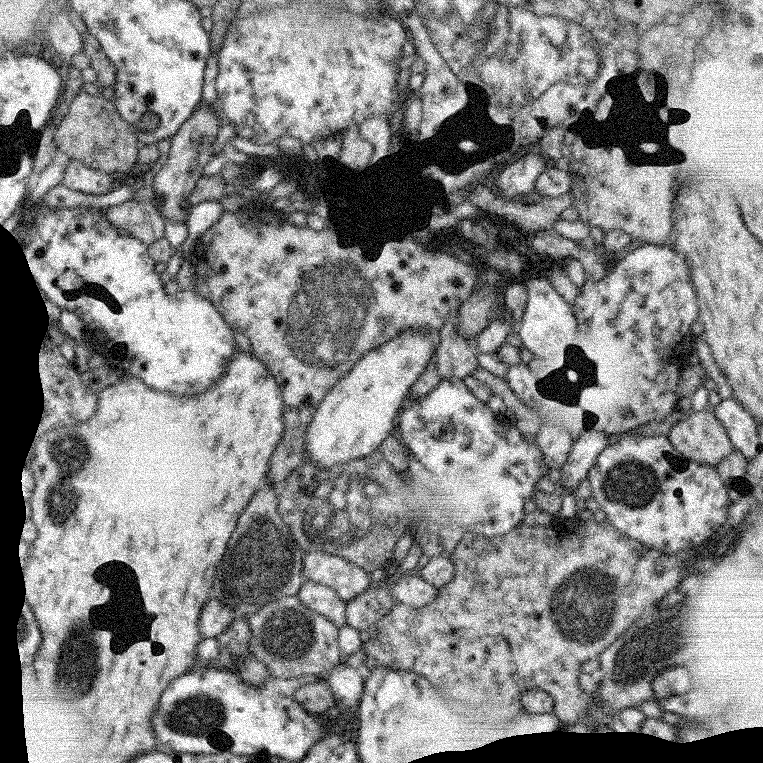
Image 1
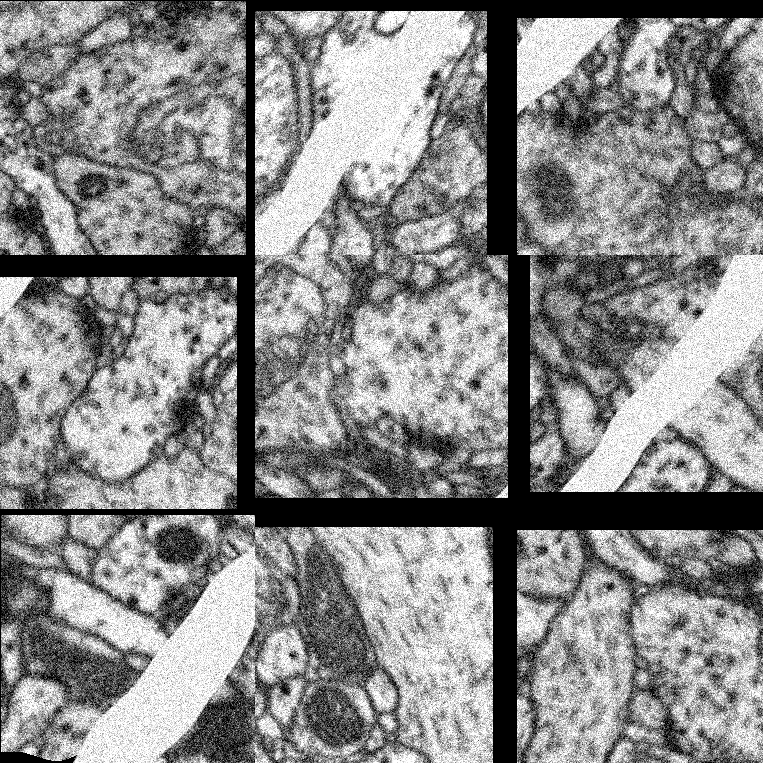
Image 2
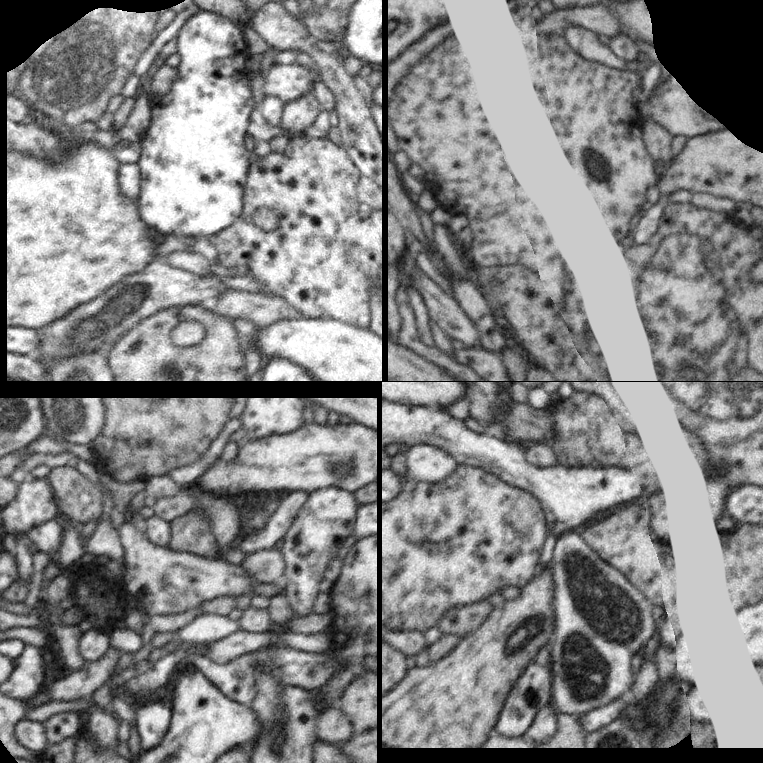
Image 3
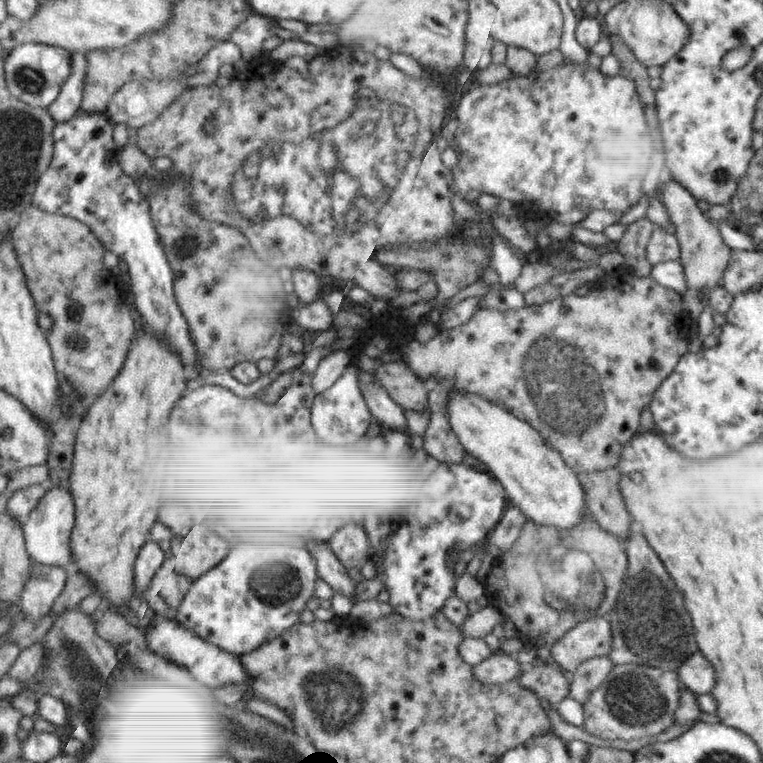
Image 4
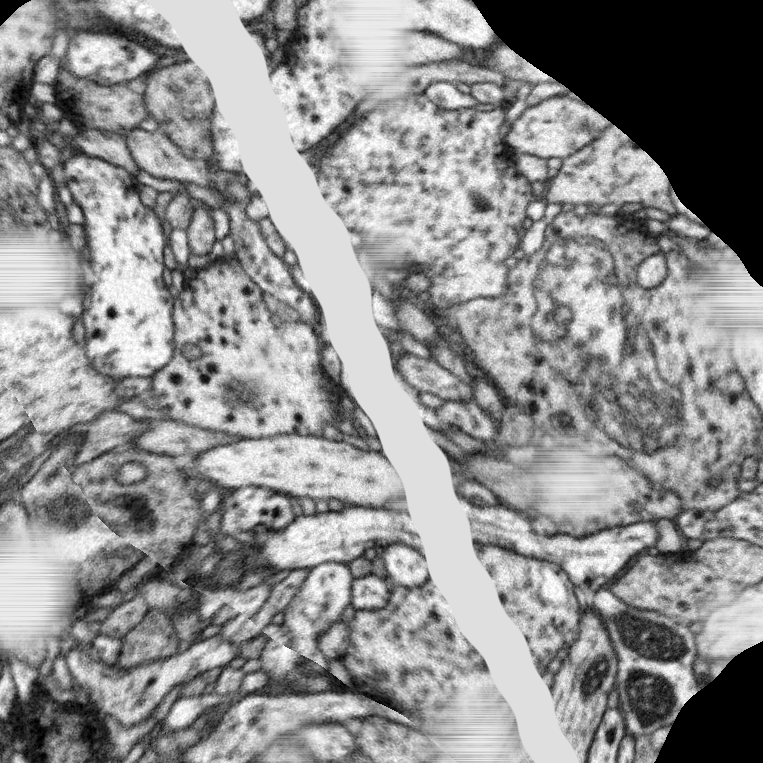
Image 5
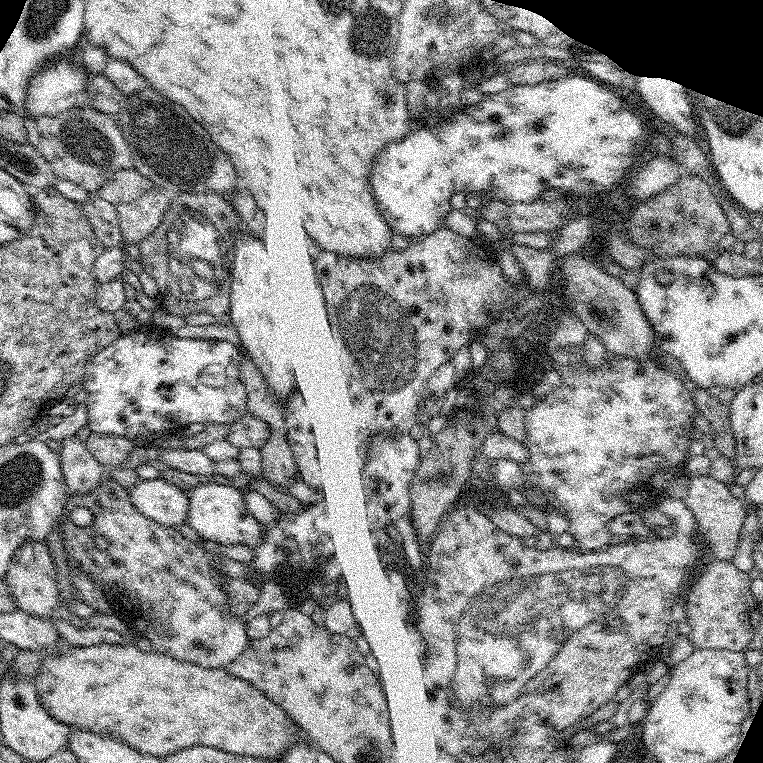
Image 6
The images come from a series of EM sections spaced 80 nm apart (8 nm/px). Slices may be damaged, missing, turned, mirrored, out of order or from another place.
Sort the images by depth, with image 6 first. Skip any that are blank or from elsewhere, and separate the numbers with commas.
6, 1, 4, 2, 5, 3

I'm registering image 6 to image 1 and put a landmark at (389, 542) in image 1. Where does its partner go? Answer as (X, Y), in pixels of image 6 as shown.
(156, 274)

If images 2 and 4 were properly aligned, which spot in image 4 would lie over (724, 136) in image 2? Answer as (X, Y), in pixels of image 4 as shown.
(491, 632)

